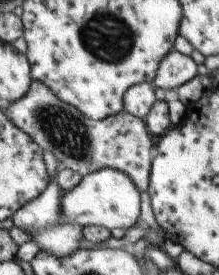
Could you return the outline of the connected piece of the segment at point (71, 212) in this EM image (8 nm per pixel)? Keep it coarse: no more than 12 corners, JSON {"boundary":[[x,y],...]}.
{"boundary":[[99,169],[59,199],[60,220],[129,229],[139,193],[126,174]]}

